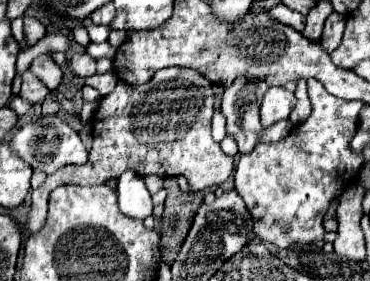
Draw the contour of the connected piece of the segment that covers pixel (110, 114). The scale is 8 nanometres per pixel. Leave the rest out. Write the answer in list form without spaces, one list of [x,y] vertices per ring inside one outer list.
[[[159,69],[151,81],[141,87],[129,87],[119,81],[109,95],[99,99],[99,107],[91,119],[93,147],[89,161],[85,165],[61,167],[55,175],[49,175],[41,187],[31,191],[31,209],[21,225],[23,231],[37,233],[43,227],[47,219],[47,199],[59,185],[97,185],[117,179],[127,169],[137,175],[185,175],[191,191],[221,185],[233,173],[235,163],[211,137],[213,107],[213,83],[193,69]]]

